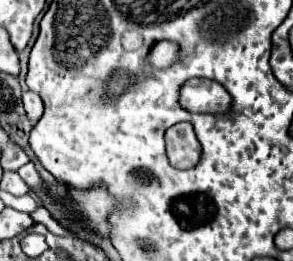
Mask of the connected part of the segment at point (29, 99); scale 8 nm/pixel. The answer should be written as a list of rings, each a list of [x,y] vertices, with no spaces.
[[[31,90],[23,92],[23,104],[25,104],[25,112],[27,112],[29,120],[31,120],[33,124],[37,124],[37,120],[39,120],[41,114],[43,114],[43,102],[41,102],[39,94],[37,94],[37,92],[31,92]]]

